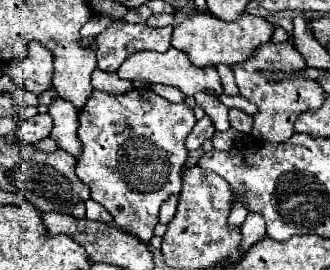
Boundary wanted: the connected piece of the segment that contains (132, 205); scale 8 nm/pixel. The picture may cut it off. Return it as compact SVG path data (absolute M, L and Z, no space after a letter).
M137 89L121 95L93 91L79 111L77 137L83 145L83 153L77 161L77 175L91 189L91 199L111 213L113 223L125 233L137 235L143 243L153 237L161 203L181 191L181 167L187 161L185 139L195 121L193 111L185 103L169 103L153 89Z

